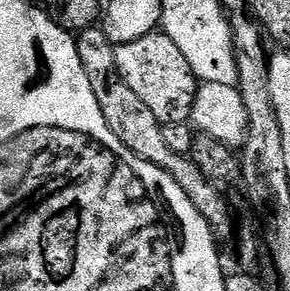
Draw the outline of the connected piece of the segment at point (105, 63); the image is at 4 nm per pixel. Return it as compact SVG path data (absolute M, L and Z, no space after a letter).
M93 25L88 30L78 31L75 47L81 56L81 68L85 68L85 76L89 76L93 96L97 96L97 104L101 104L101 116L105 116L105 124L109 132L113 132L113 136L117 136L117 140L121 140L121 144L125 144L129 152L169 172L169 176L173 176L173 180L181 184L181 192L185 192L185 196L193 200L193 208L197 208L197 212L205 216L216 239L220 243L227 242L230 238L232 241L237 230L237 222L231 219L231 206L227 203L226 196L219 191L222 189L216 183L210 182L190 157L175 154L169 148L169 144L165 144L163 126L157 120L157 116L153 116L153 112L149 112L149 108L141 104L141 99L133 92L133 88L129 88L129 84L122 82L119 77L115 55L116 45L110 42L102 28Z

